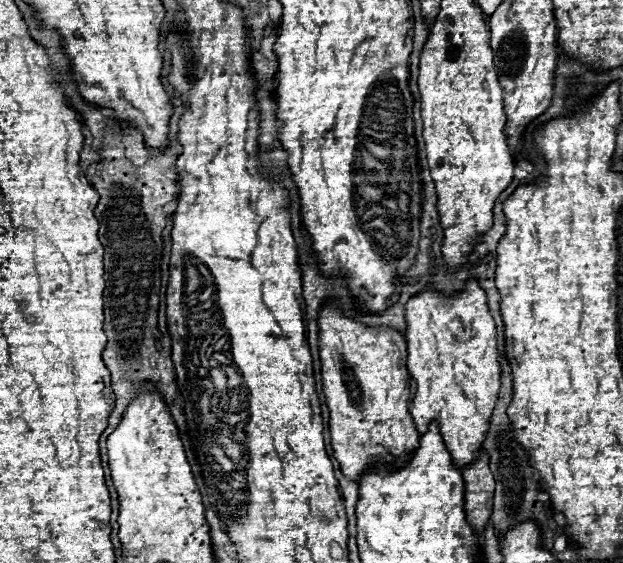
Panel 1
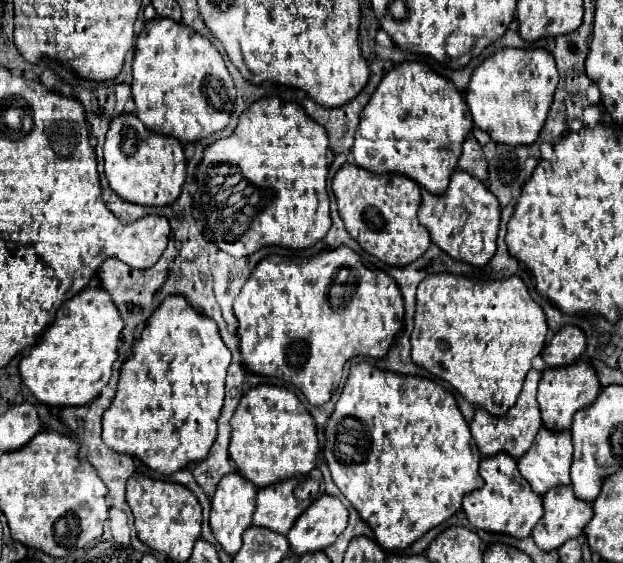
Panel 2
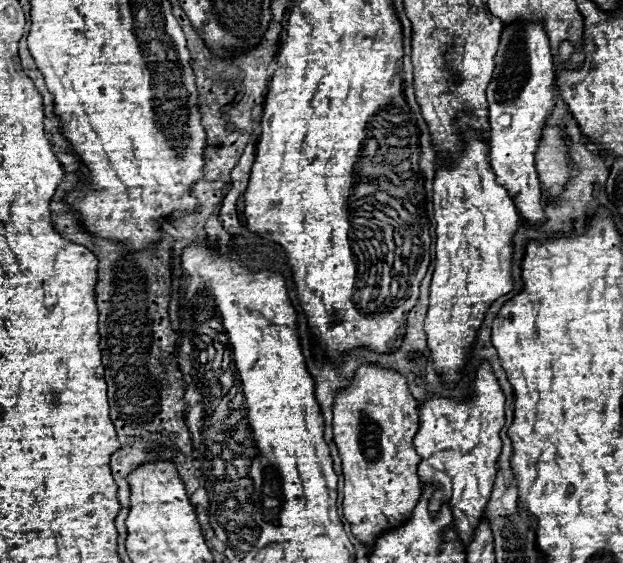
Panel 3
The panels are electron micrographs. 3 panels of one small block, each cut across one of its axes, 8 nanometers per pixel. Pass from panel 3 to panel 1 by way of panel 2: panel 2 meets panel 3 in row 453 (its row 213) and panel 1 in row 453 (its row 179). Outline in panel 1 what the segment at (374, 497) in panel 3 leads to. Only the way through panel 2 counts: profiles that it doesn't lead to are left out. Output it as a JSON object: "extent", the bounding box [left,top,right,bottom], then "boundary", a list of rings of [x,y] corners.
{"extent":[318,302,420,482],"boundary":[[[326,302],[320,312],[318,312],[318,346],[320,346],[320,360],[322,360],[322,382],[324,382],[324,396],[326,396],[326,404],[330,408],[330,436],[332,436],[332,450],[334,450],[334,458],[340,462],[340,468],[344,472],[346,478],[358,482],[358,478],[362,476],[362,472],[366,470],[366,466],[372,466],[374,462],[384,462],[388,466],[404,466],[406,458],[410,456],[410,452],[414,452],[418,448],[418,438],[420,434],[416,432],[416,426],[412,422],[412,416],[408,412],[408,402],[410,402],[410,374],[406,370],[406,340],[404,336],[390,326],[366,326],[362,322],[356,322],[354,318],[346,318],[342,304],[340,302]]]}

